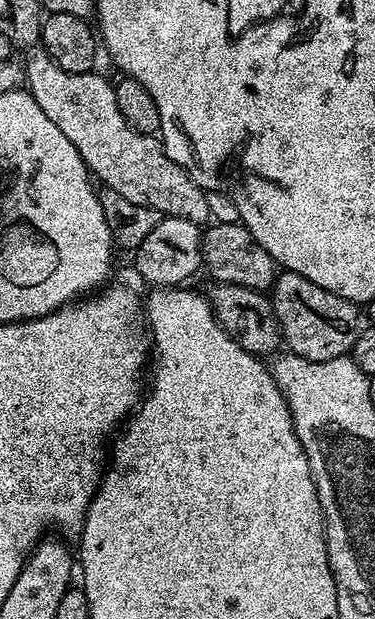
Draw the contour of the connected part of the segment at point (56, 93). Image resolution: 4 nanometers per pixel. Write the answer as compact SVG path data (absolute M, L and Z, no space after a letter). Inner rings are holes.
M42 47L32 48L28 53L31 54L27 57L27 65L25 64L25 85L29 90L30 100L39 108L42 120L58 136L64 137L68 146L86 163L92 174L100 182L103 180L107 184L106 188L110 192L129 199L129 203L147 205L163 217L189 219L198 226L202 226L210 218L208 194L196 183L195 178L187 173L184 166L173 163L173 159L163 148L162 140L150 133L139 133L125 123L125 115L121 115L117 107L115 86L110 80L107 82L99 71L90 73L61 71L61 67L57 67L57 63L49 59L49 55Z

